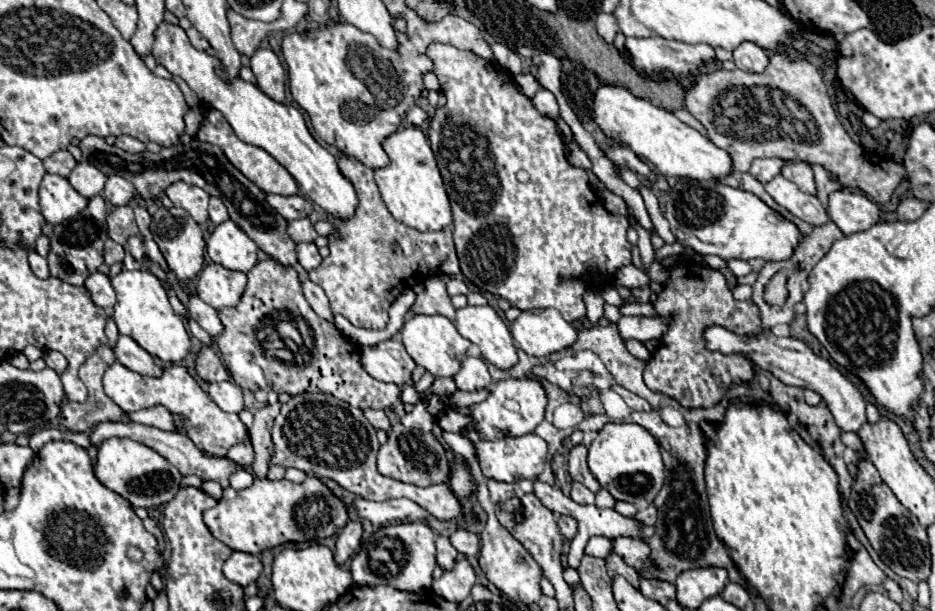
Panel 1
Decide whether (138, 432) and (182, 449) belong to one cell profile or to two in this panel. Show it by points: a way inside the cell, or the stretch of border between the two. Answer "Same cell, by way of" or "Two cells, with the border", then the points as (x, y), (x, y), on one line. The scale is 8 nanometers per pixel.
Same cell, by way of (165, 439)

